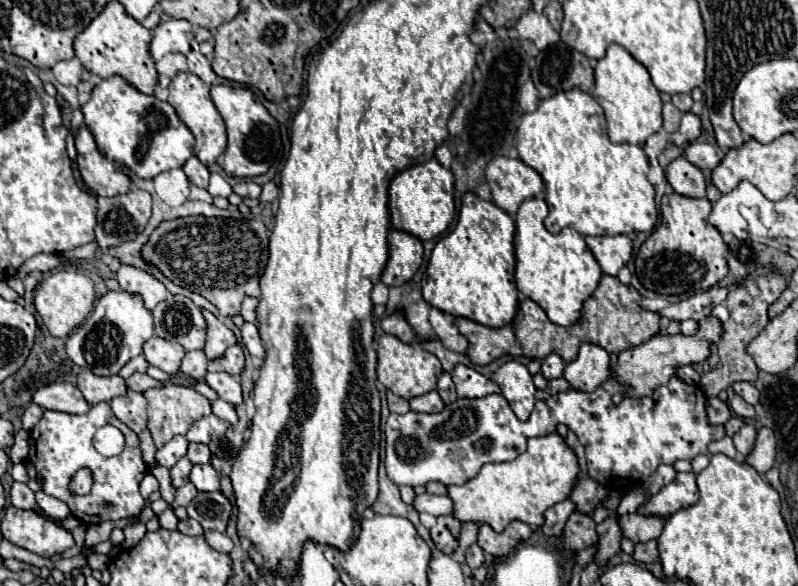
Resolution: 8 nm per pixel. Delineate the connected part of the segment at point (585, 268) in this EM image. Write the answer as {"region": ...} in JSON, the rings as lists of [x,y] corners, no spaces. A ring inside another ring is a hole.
{"region":[[[527,199],[515,215],[515,281],[517,289],[535,301],[553,323],[569,327],[581,321],[583,303],[595,291],[603,271],[581,233],[565,227],[553,235],[543,225],[545,217],[547,203],[543,199]]]}

